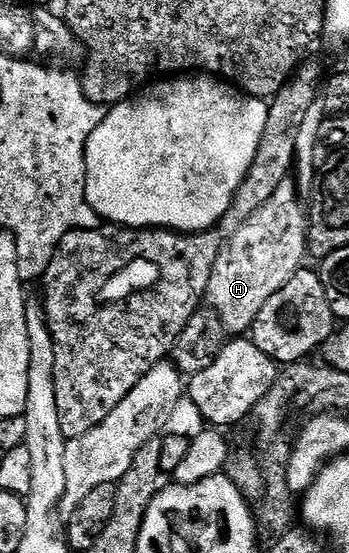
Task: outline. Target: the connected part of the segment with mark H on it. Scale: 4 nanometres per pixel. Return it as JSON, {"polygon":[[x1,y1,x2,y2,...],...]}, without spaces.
{"polygon":[[295,179,284,180,282,186,278,186,278,190,270,194,270,202,266,202,257,212,250,214,218,254,214,270,210,274,206,304,224,323,229,333,247,333,254,318,258,318,258,310,262,310,262,306,266,306,266,302,270,302,270,298,278,294,278,290,282,290,282,286,286,286,286,282,290,282,290,278,294,278,294,274,300,271,305,263,310,216,306,211,305,201,304,204,302,201,304,200,296,187]]}

